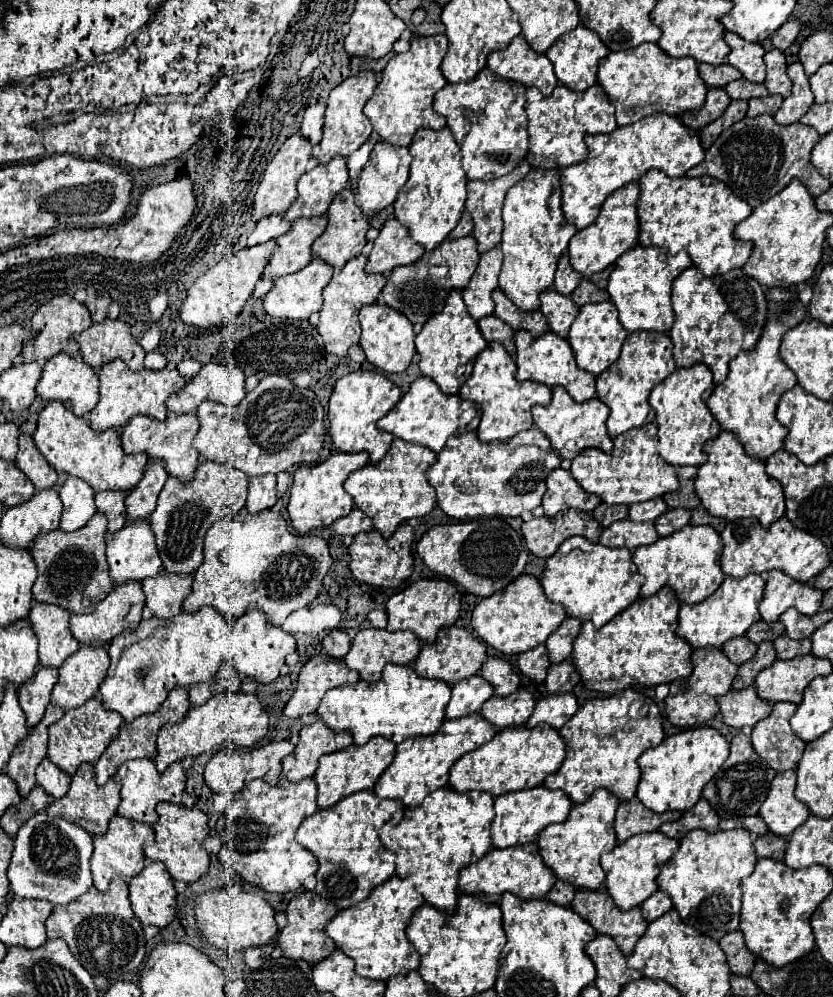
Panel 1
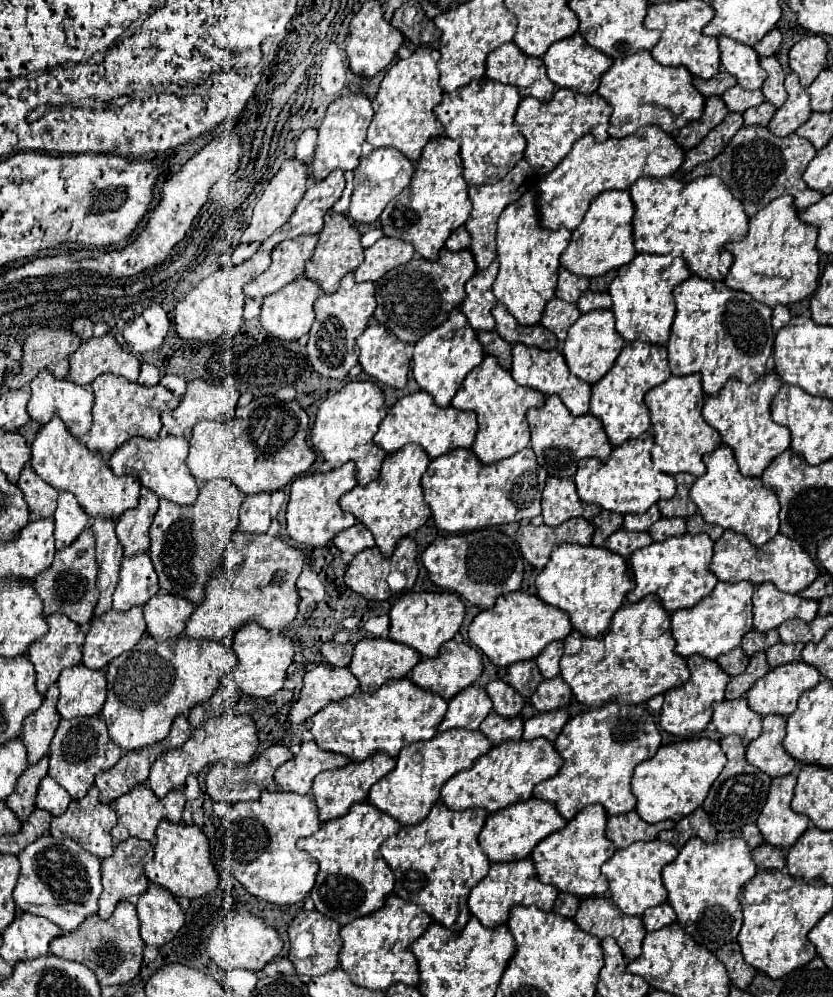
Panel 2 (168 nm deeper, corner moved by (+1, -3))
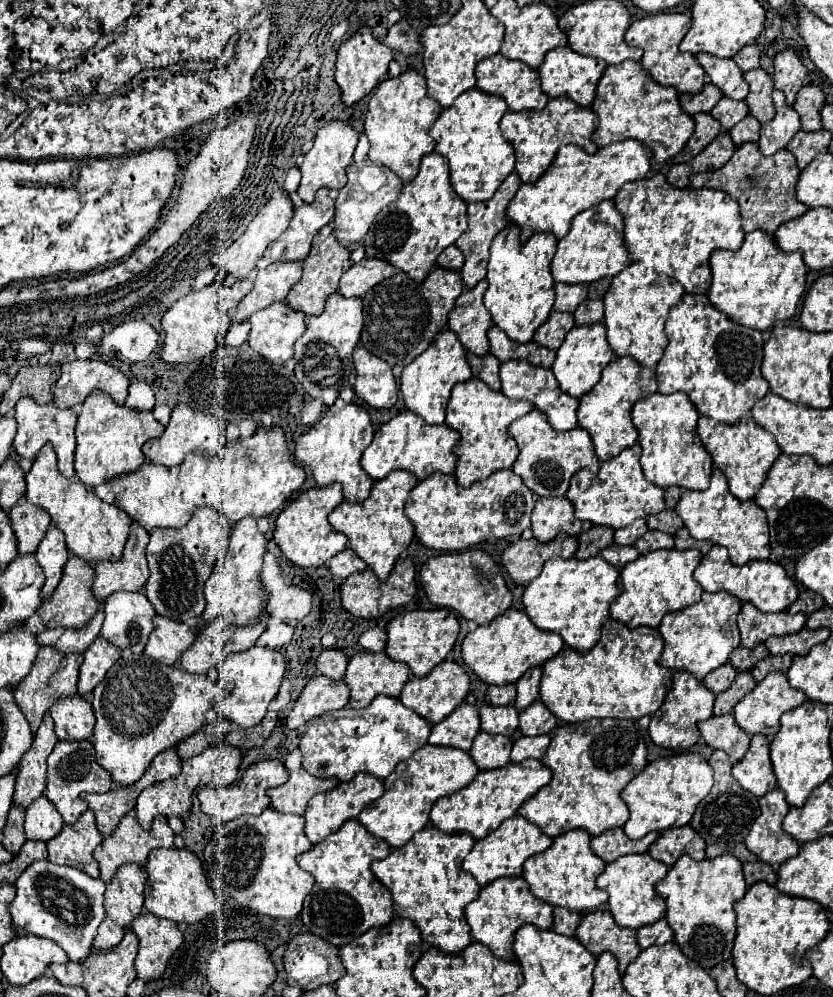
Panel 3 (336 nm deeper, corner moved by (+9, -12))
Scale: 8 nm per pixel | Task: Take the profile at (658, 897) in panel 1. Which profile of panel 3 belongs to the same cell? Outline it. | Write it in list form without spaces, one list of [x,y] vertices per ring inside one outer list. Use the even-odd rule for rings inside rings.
[[[664,918],[654,922],[654,924],[646,924],[646,926],[638,928],[638,944],[642,948],[654,946],[654,944],[660,946],[660,944],[666,944],[666,942],[672,942],[672,940],[674,940],[674,932]]]

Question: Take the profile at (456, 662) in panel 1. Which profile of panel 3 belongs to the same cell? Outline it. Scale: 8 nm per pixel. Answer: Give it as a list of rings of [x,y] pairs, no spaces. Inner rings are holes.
[[[440,662],[428,676],[424,678],[412,678],[406,682],[402,694],[400,694],[400,702],[414,710],[416,714],[420,714],[422,718],[426,718],[430,724],[438,724],[440,720],[444,720],[450,712],[454,712],[466,698],[470,688],[470,678],[464,672],[464,668],[456,662]]]

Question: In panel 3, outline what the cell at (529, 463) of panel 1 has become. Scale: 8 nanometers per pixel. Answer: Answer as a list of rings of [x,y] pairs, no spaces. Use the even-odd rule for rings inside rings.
[[[498,470],[490,478],[474,482],[470,488],[458,488],[454,476],[436,472],[410,492],[404,514],[412,522],[414,536],[422,546],[438,552],[462,552],[480,542],[520,536],[530,528],[532,508],[532,492],[512,470]]]

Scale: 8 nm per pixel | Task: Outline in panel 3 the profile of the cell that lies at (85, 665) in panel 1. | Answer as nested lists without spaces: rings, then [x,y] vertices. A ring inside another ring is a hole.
[[[72,696],[58,700],[50,716],[54,718],[54,730],[58,740],[90,740],[94,730],[92,706],[82,696]]]

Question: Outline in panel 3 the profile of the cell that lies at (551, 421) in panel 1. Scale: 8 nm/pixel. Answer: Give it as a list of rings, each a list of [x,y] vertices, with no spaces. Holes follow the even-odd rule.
[[[538,410],[528,412],[526,416],[518,418],[508,428],[510,436],[516,440],[520,448],[520,456],[512,466],[512,472],[522,478],[522,482],[538,496],[550,498],[550,496],[564,496],[570,484],[570,478],[578,470],[590,470],[592,474],[598,472],[600,462],[594,454],[592,440],[584,428],[574,428],[568,432],[554,430],[546,416]]]

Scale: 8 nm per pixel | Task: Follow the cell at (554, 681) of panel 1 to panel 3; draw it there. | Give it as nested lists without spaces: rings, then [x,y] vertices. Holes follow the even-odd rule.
[[[532,702],[526,710],[520,712],[520,730],[524,736],[538,736],[538,734],[550,734],[556,726],[554,714],[540,702]]]

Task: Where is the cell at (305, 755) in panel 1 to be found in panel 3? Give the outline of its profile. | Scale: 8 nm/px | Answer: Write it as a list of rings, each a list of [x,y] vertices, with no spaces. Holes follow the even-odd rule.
[[[300,768],[298,772],[290,772],[290,778],[286,784],[282,784],[278,788],[270,788],[266,796],[270,798],[274,810],[284,812],[284,814],[302,816],[306,810],[306,804],[312,796],[334,790],[338,784],[340,782],[334,778],[320,780],[316,776],[310,776],[304,768]]]

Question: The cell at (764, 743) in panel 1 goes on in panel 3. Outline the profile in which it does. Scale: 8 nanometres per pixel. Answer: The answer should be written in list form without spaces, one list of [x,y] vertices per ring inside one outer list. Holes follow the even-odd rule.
[[[762,734],[752,736],[750,750],[732,768],[734,780],[758,798],[762,798],[766,792],[776,788],[776,776],[768,756],[768,750],[770,750],[768,746],[770,746],[770,740],[766,736]]]

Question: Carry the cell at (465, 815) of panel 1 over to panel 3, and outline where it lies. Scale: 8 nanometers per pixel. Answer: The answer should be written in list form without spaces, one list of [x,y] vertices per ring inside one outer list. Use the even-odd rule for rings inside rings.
[[[434,826],[416,832],[406,848],[396,848],[388,858],[374,862],[372,872],[382,882],[394,900],[394,910],[414,922],[422,940],[440,952],[458,954],[472,944],[470,926],[466,924],[464,908],[478,898],[478,882],[462,868],[462,860],[472,850],[474,838],[470,834],[444,834]]]

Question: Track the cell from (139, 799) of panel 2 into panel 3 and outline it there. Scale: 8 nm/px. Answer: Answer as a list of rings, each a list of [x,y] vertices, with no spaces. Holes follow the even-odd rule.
[[[124,816],[120,826],[116,828],[116,832],[112,836],[104,838],[104,842],[94,850],[94,858],[96,858],[98,866],[100,866],[100,880],[104,884],[110,884],[110,880],[114,878],[114,872],[118,872],[118,868],[122,864],[132,864],[132,862],[144,864],[152,850],[156,850],[156,848],[172,848],[172,846],[174,846],[174,832],[170,830],[168,822],[162,816],[158,816],[154,820],[150,832],[146,832],[132,816]]]

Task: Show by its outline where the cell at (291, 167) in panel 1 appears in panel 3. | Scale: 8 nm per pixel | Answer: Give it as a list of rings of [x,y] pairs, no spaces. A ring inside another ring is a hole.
[[[284,190],[274,192],[274,196],[266,202],[266,206],[260,208],[258,216],[250,222],[250,226],[246,228],[246,232],[244,232],[230,248],[220,250],[218,254],[214,254],[214,258],[212,258],[214,266],[216,266],[220,272],[224,272],[224,274],[234,276],[236,280],[248,278],[250,272],[254,270],[256,262],[262,258],[264,250],[268,248],[268,244],[272,244],[272,242],[288,228],[290,218],[292,218],[292,212],[294,212],[294,208],[292,208],[292,200],[288,198],[288,194],[284,194]]]

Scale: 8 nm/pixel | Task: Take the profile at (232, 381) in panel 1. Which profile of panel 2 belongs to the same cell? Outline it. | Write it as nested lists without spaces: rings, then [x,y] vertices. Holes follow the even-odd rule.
[[[194,379],[186,385],[186,393],[174,411],[162,413],[162,425],[170,435],[186,435],[198,419],[230,421],[236,415],[240,393],[232,385],[206,383]]]

